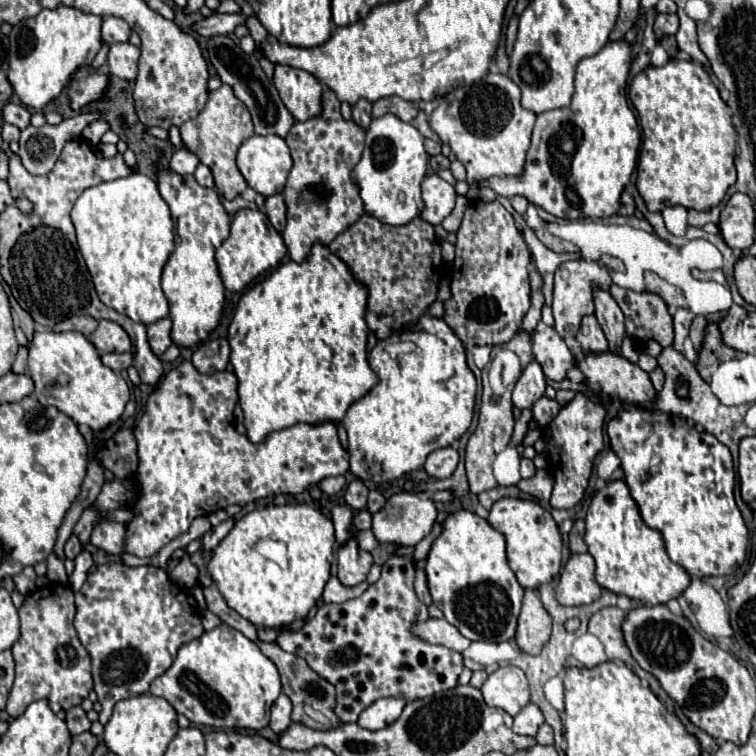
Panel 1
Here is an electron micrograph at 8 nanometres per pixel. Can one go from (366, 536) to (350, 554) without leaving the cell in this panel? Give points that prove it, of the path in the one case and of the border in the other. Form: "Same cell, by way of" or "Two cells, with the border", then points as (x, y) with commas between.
Two cells, with the border (356, 536), (357, 545), (361, 549), (371, 552)

